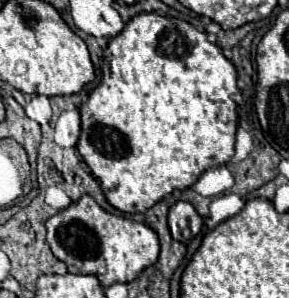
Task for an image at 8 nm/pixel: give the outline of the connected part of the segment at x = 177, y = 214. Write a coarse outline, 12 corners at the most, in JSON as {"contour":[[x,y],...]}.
{"contour":[[190,202],[168,214],[174,240],[188,244],[202,232],[204,218]]}

